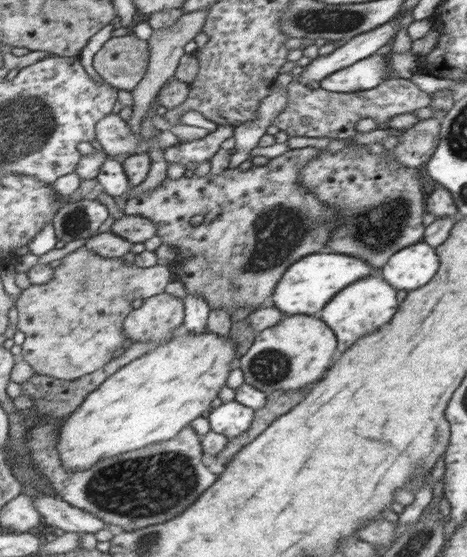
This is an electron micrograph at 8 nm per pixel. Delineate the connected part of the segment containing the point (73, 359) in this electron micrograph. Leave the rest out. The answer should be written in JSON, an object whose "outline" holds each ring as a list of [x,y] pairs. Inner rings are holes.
{"outline":[[[84,246],[77,248],[74,252],[71,252],[66,257],[62,258],[62,263],[56,268],[56,276],[51,283],[47,283],[45,286],[29,286],[26,290],[22,291],[22,296],[17,300],[17,325],[25,334],[25,341],[21,345],[22,351],[20,357],[29,362],[29,364],[36,370],[37,374],[61,380],[77,380],[86,374],[101,370],[101,368],[107,366],[107,364],[115,359],[115,352],[117,352],[119,348],[128,346],[126,344],[128,341],[124,335],[124,325],[127,317],[131,315],[131,312],[134,312],[136,305],[140,302],[144,302],[146,299],[164,293],[167,284],[174,279],[175,274],[170,272],[169,265],[155,265],[150,268],[141,268],[141,266],[135,266],[135,263],[129,264],[125,262],[123,257],[103,257],[99,256],[99,254],[95,254],[93,250],[89,250],[89,248],[85,248]],[[95,292],[97,292],[97,296],[99,296],[99,292],[103,292],[103,314],[99,312],[99,306],[95,306]]]}

